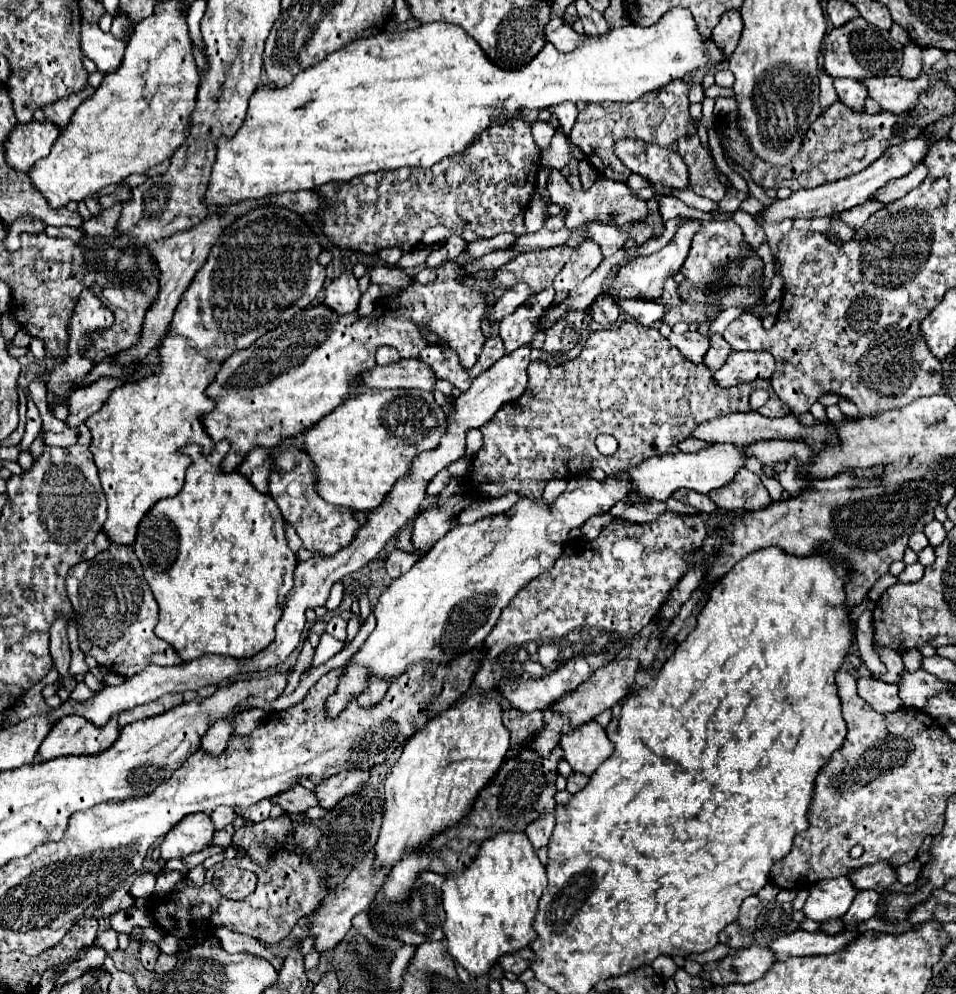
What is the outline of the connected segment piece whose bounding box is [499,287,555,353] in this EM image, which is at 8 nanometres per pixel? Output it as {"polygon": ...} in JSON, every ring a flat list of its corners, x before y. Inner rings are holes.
{"polygon":[[547,287,537,295,531,295,525,305,521,305,515,313,507,315,501,321,501,339,505,345,505,351,511,353,519,349,521,345,527,345,533,339,533,323,535,319,553,303,555,289]]}

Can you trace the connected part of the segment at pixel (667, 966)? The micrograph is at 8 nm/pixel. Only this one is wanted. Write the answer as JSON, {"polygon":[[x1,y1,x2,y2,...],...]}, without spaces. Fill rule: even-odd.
{"polygon":[[665,955,657,957,657,959,651,963,651,967,653,967,655,973,661,975,661,977,671,977,671,975,675,973,675,969,677,969,677,965,673,963,673,959,671,959,671,957,665,957]]}

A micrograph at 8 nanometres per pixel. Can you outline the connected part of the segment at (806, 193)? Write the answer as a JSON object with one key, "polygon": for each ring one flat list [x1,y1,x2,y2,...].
{"polygon":[[925,131,925,135,911,139,907,143,899,143,899,147,891,147,887,149,875,163,871,163,871,167,859,171,859,175,851,175,833,183,825,183,819,185,815,189,801,189,791,193,791,197,787,197,785,201,777,199,773,205,769,205,763,213,759,213,761,217,765,217,767,223,781,223,783,219,815,219,815,217,825,217,825,215,833,215,833,213,841,213,847,211,855,205,865,203,877,189,881,189,883,185,887,185,891,179,897,179,901,175,907,175,925,155,927,145,929,145,929,131]]}

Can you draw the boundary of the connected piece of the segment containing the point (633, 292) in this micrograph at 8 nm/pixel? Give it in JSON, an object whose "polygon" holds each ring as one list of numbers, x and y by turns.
{"polygon":[[693,221,693,223,685,223,677,229,677,233,673,235,673,239,657,253,649,255,649,257,637,257,633,259,631,263,623,265,619,275,615,277,611,289,609,289,609,295,619,295,619,297,649,297,649,299,657,299,661,297,661,291,663,291,663,285,665,285,665,279,669,273,677,273,689,253,689,245,691,245,691,239,695,237,695,231,699,231,701,223,699,221]]}

